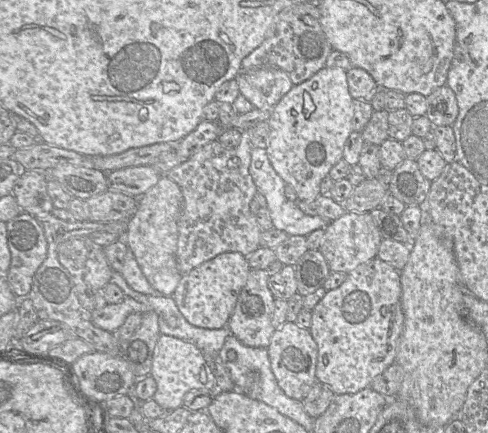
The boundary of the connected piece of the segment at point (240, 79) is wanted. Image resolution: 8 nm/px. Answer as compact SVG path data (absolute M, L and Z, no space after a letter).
M276 68L241 70L235 79L241 95L258 109L273 109L294 86L289 75Z

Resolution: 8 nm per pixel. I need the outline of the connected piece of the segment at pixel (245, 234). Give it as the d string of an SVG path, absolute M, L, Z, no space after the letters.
M250 130L241 132L236 148L225 148L214 140L167 173L179 185L184 199L176 253L182 275L219 254L239 252L248 257L260 247L262 229L250 211L250 202L258 191L249 172L253 146Z

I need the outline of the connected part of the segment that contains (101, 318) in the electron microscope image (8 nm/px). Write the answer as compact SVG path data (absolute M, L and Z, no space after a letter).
M130 297L115 304L107 304L102 309L94 309L91 312L92 323L103 330L113 332L120 327L128 315L132 313L145 313L145 307Z

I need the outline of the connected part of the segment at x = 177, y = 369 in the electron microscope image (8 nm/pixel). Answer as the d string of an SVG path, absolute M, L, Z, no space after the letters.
M161 334L156 344L150 375L157 388L152 399L166 411L172 411L182 405L183 397L194 389L215 390L215 376L205 360L205 356L194 344Z

